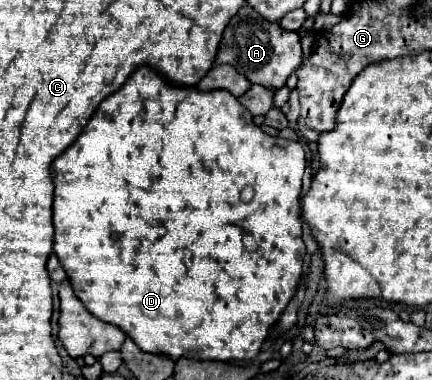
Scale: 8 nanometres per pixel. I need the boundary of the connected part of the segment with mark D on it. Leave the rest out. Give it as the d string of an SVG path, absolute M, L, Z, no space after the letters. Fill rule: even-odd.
M147 65L135 69L127 83L105 103L119 103L119 107L113 115L93 115L77 141L51 165L51 177L55 183L53 253L67 271L75 295L83 301L89 313L101 321L121 327L143 351L165 353L171 359L253 359L259 353L269 327L279 319L289 299L293 297L303 269L305 245L301 241L301 179L305 171L305 153L301 143L267 135L253 123L253 115L229 91L199 91L197 87L177 87L163 79L161 73L151 71ZM245 185L255 189L255 197L249 203L239 199L239 193Z

